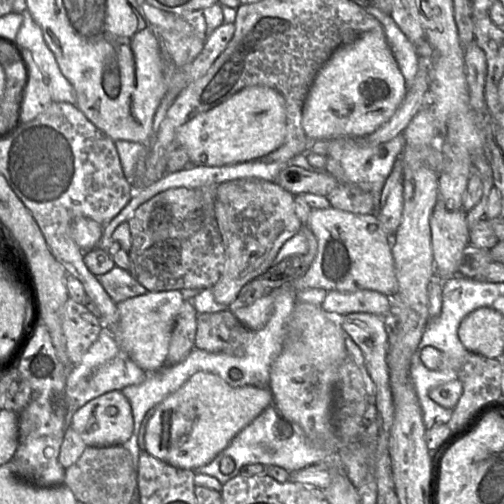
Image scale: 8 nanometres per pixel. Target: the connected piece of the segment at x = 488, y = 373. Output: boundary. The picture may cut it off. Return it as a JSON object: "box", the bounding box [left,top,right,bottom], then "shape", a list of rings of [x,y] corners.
{"box":[421,347,503,434],"shape":[[[426,347],[421,354],[423,364],[430,370],[452,369],[457,373],[457,379],[462,383],[462,395],[452,411],[447,424],[452,434],[464,428],[474,416],[492,400],[503,398],[501,390],[502,364],[498,359],[488,358],[476,353],[467,353],[463,359],[451,358],[440,350]]]}

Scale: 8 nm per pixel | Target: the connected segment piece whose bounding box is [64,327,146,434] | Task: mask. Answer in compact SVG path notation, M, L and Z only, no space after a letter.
M104 327L97 340L83 355L81 362L68 371L66 380L67 414L64 423L64 434L70 426L73 415L90 400L113 390L122 390L129 385L137 385L146 379L144 372L131 358L119 347L113 334Z

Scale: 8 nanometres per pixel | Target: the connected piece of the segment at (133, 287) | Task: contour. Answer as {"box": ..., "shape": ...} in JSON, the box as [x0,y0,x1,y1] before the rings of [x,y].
{"box":[97,266,148,304],"shape":[[[117,266],[97,278],[115,304],[148,292],[128,271]]]}

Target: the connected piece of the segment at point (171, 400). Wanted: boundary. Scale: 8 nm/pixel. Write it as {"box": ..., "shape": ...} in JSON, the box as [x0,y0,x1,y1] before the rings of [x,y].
{"box":[145,371,273,470],"shape":[[[199,371],[155,408],[145,433],[145,451],[176,468],[196,470],[210,463],[232,439],[273,404],[270,389],[231,387],[219,376]]]}

